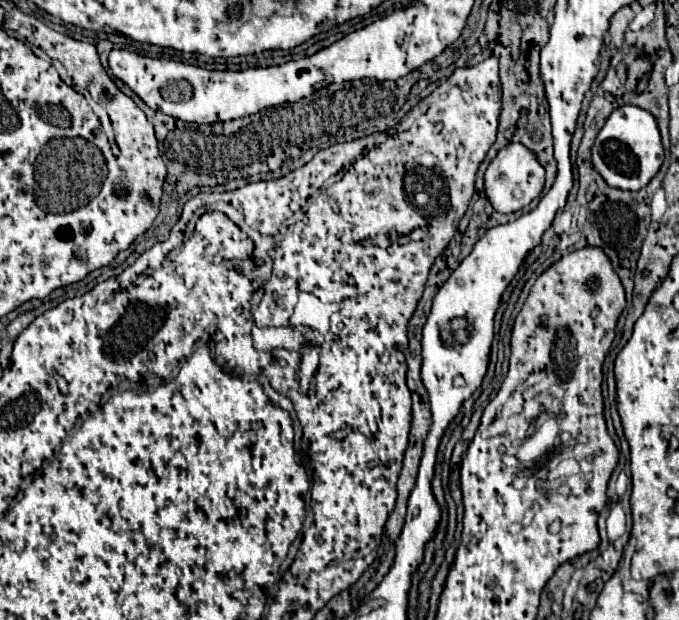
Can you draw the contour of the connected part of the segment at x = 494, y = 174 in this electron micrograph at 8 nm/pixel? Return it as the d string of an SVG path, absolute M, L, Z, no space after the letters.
M507 144L505 148L501 148L485 172L487 198L493 204L493 208L501 214L511 214L525 208L531 200L535 200L541 194L543 184L545 184L545 170L537 162L537 158L531 156L527 148L523 148L523 144Z

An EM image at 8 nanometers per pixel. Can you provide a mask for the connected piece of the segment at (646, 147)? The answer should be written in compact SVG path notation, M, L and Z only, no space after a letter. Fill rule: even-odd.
M637 106L617 108L597 134L597 140L591 148L591 160L595 170L611 188L641 190L659 172L663 162L663 144L655 118Z

